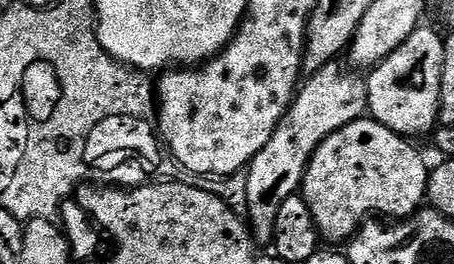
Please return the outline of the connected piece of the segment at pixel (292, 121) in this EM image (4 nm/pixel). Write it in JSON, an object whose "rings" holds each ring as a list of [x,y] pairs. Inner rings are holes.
{"rings":[[[340,61],[328,62],[322,70],[308,75],[300,83],[299,89],[288,112],[281,117],[271,140],[255,155],[247,167],[245,178],[245,202],[249,205],[247,225],[254,243],[272,243],[275,232],[275,216],[287,196],[298,193],[301,181],[309,167],[311,156],[323,144],[331,132],[337,132],[347,124],[366,117],[369,109],[366,79],[352,69],[344,70]]]}

